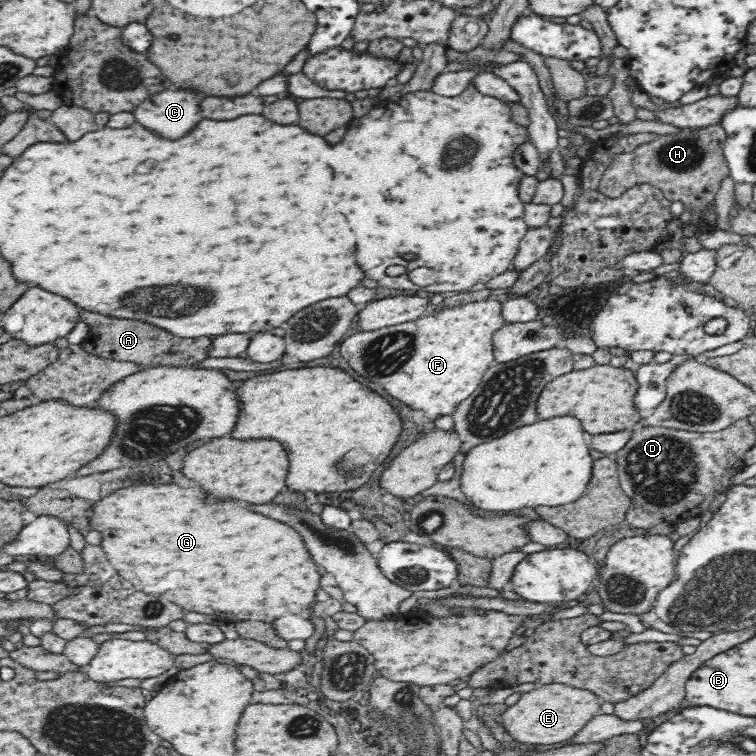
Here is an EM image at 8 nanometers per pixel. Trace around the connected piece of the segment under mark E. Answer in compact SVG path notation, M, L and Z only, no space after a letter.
M552 683L539 685L529 692L522 693L520 699L512 706L509 706L501 717L506 730L515 738L516 742L544 744L546 746L546 744L561 743L572 738L589 720L602 713L600 709L601 703L601 698L589 690Z

